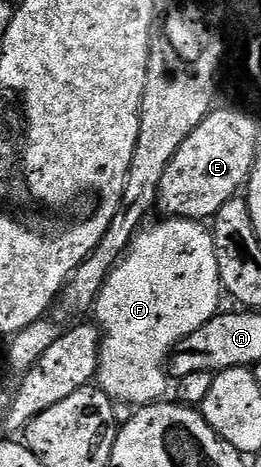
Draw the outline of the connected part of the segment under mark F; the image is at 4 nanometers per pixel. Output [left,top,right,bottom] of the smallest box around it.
[92,217,224,407]

